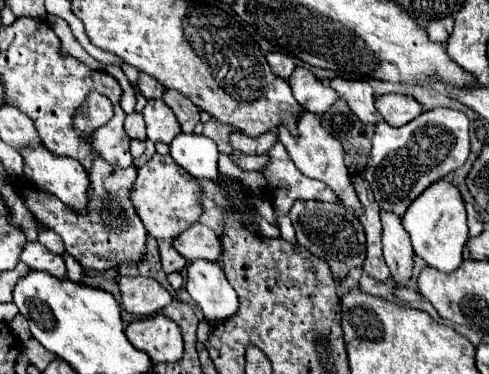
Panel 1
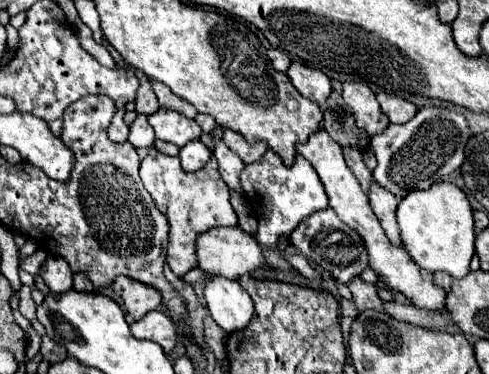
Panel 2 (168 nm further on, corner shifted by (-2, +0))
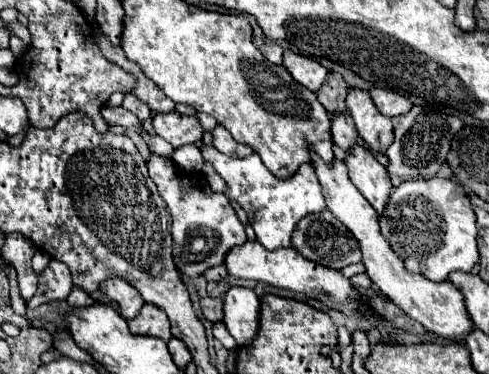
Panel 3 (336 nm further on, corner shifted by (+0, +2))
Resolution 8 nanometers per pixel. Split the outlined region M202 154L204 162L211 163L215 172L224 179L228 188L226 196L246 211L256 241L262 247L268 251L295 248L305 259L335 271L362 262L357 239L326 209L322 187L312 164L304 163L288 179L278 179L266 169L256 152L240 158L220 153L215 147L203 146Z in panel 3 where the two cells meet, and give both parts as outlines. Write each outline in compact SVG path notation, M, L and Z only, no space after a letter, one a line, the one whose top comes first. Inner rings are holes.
M202 147L203 160L214 167L215 172L222 177L227 185L226 196L236 201L246 211L249 225L253 227L256 241L268 251L280 248L293 248L292 233L300 219L306 215L322 213L326 209L322 187L310 163L304 163L288 177L278 179L269 172L263 160L256 153L240 158L225 155L215 147Z
M328 209L323 210L322 213L306 215L300 219L292 233L292 244L293 248L305 259L314 261L314 263L328 269L335 269L335 271L341 271L348 265L362 262L359 242Z

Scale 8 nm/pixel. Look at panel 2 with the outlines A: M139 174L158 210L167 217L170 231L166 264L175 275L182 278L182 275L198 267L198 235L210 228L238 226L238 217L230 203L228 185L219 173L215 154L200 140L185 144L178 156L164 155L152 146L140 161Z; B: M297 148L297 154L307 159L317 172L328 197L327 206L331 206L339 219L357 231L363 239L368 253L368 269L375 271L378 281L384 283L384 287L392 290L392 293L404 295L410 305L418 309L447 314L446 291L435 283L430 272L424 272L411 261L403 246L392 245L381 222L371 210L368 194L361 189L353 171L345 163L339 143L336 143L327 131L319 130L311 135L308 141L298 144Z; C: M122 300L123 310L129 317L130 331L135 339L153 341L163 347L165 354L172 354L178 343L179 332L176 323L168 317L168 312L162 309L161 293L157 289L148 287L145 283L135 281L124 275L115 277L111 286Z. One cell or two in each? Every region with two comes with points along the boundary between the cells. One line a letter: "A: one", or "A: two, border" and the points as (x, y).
A: two, border (212, 153), (209, 160), (193, 171), (186, 171), (180, 165), (178, 156)
B: one
C: two, border (161, 309), (153, 309), (139, 320), (129, 319)

